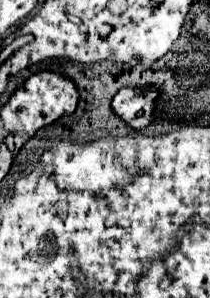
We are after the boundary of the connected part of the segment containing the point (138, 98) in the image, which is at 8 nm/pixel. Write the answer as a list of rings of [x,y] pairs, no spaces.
[[[121,89],[111,103],[113,113],[123,119],[131,129],[145,129],[153,121],[153,101],[157,97],[155,89]]]

